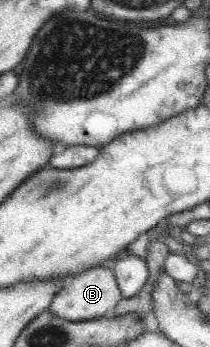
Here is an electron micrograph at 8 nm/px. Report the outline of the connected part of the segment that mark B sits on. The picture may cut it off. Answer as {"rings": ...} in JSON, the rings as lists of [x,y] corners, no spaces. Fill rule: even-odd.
{"rings":[[[91,266],[65,278],[60,290],[52,297],[47,310],[65,321],[83,321],[110,315],[121,298],[110,266]]]}

